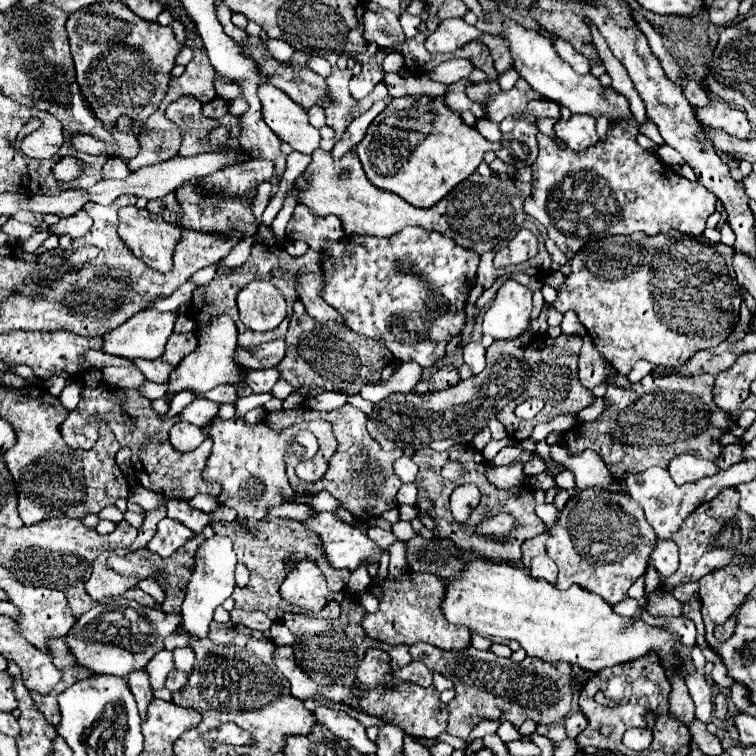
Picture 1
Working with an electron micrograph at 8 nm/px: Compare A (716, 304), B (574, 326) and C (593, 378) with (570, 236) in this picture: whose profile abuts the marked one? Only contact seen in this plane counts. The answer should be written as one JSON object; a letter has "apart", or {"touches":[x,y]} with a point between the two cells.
{"A":{"touches":[631,234]},"B":"apart","C":"apart"}

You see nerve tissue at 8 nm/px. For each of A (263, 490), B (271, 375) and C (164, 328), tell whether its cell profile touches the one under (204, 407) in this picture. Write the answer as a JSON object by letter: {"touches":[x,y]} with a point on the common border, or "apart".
{"A":{"touches":[209,421]},"B":"apart","C":"apart"}

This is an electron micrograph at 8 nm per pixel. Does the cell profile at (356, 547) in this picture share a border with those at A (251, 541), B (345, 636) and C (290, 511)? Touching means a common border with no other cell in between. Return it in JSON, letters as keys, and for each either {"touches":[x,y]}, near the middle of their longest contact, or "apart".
{"A":{"touches":[320,548]},"B":"apart","C":{"touches":[306,518]}}

